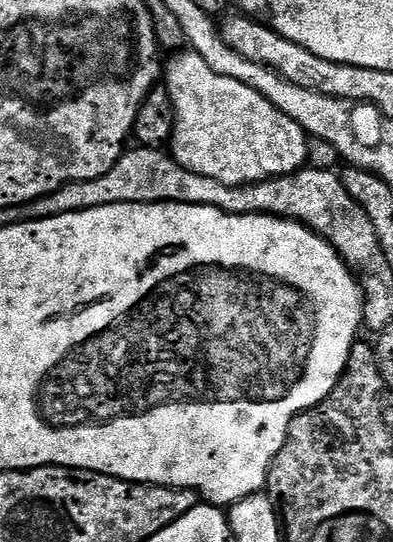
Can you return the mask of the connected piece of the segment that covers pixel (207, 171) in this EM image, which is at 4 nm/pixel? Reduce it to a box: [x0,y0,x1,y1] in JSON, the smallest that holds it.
[161,51,309,185]

